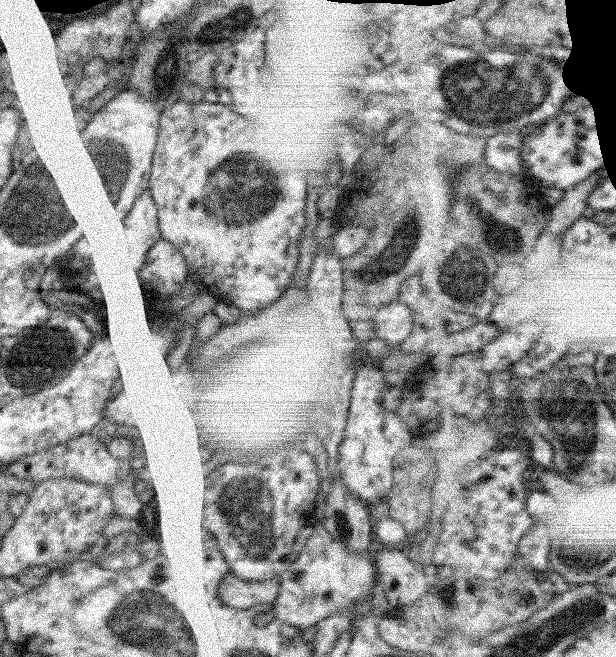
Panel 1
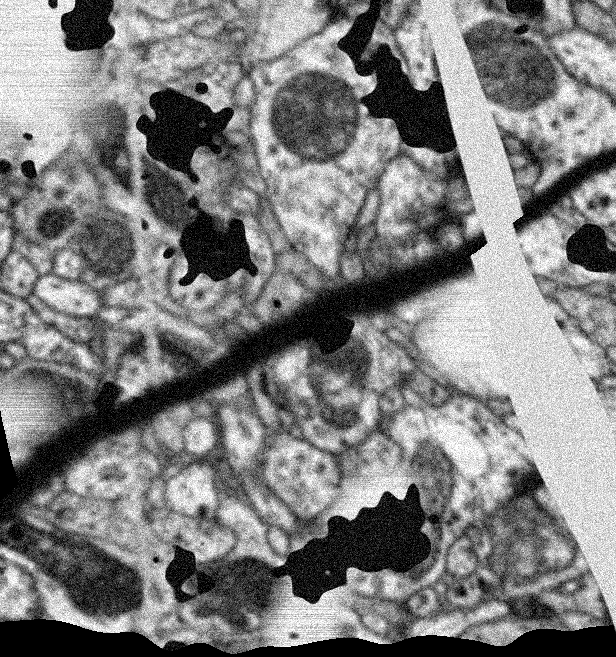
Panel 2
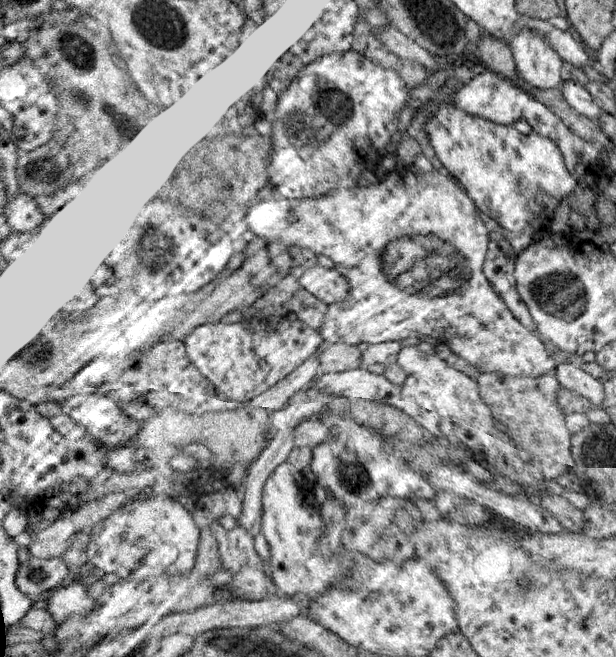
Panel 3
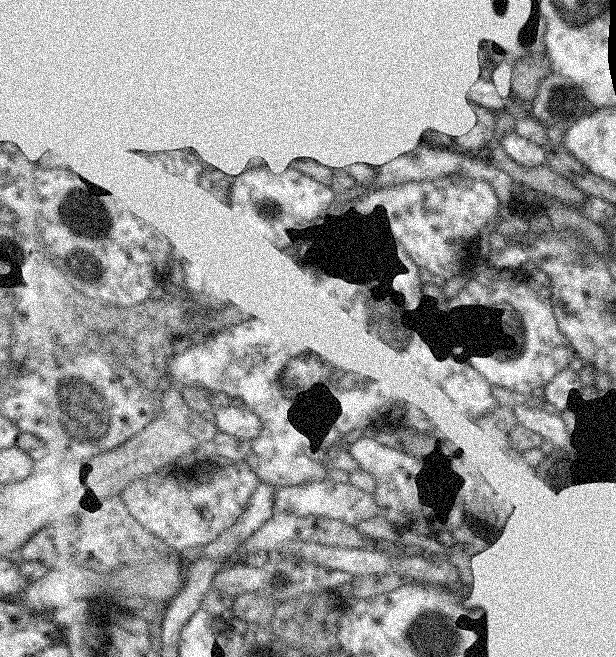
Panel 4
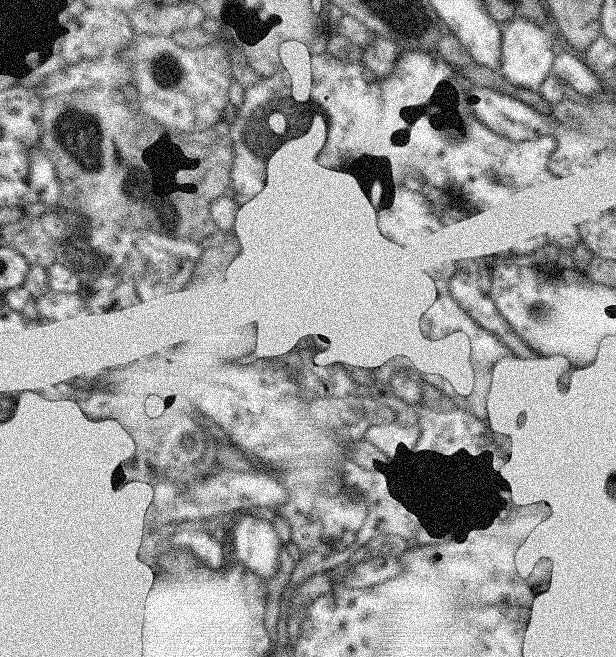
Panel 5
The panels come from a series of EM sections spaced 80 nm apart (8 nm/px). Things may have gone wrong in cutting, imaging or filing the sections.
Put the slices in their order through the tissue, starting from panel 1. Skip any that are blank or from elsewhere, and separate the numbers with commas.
1, 2, 5, 3, 4

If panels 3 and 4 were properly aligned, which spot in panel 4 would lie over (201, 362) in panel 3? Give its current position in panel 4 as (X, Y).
(139, 515)

